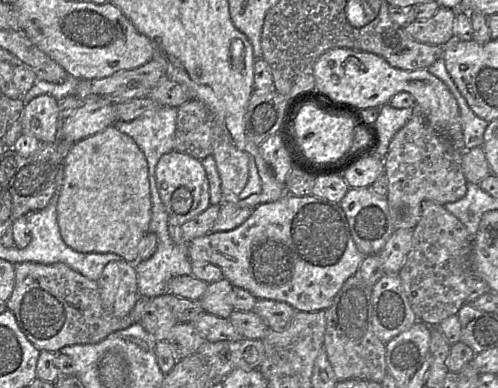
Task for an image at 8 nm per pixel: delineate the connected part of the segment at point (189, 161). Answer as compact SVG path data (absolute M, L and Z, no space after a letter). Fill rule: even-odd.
M173 150L162 155L156 165L156 184L170 220L176 220L180 225L195 218L210 206L210 189L206 171L201 160L188 154Z

